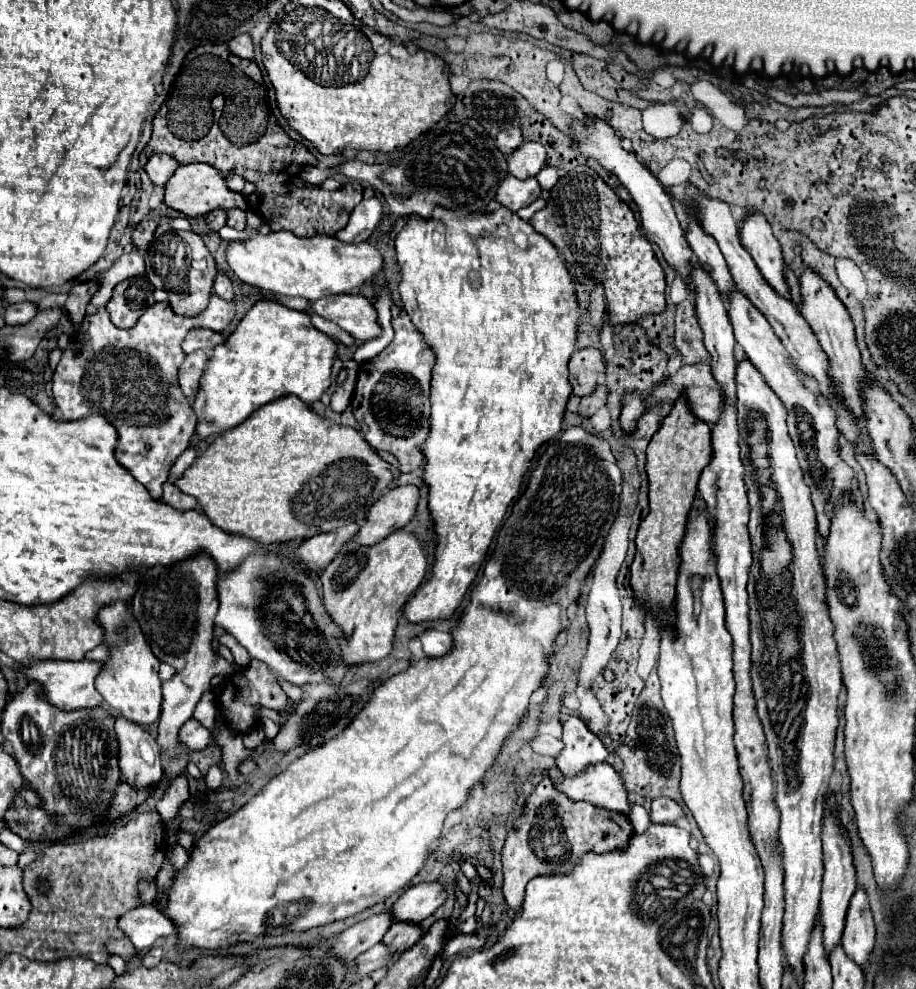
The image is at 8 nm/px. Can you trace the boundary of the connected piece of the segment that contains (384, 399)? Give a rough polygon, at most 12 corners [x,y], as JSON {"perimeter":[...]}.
{"perimeter":[[404,310],[352,410],[400,472],[424,464],[434,350]]}

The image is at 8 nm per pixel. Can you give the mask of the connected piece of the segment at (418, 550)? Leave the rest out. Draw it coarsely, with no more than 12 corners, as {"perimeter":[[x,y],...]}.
{"perimeter":[[396,530],[322,572],[346,664],[392,650],[426,576],[424,544]]}

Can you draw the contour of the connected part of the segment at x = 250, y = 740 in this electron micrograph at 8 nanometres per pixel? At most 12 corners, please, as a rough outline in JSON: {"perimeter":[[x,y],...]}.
{"perimeter":[[262,728],[244,734],[244,744],[256,748],[266,736]]}

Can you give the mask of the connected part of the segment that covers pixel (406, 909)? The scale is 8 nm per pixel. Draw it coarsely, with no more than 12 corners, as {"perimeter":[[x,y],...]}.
{"perimeter":[[440,882],[410,886],[394,902],[398,920],[422,922],[446,902]]}

